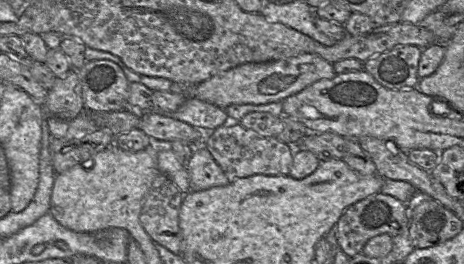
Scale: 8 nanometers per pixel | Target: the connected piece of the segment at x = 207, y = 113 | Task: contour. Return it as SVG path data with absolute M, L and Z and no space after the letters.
M187 98L178 110L162 115L178 119L204 132L211 132L228 121L225 109L197 98Z

